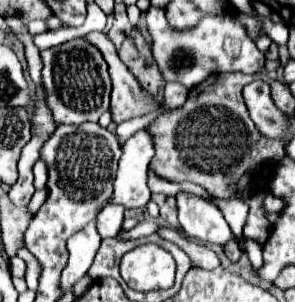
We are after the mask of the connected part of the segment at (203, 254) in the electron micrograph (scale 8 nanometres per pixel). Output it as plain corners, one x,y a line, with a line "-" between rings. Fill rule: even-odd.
162,228
158,234
160,234
162,238
166,238
166,240
170,240
170,242
174,242
176,246
180,246
180,248
190,256
192,266
202,268
202,270
210,270
210,268
218,268
218,266
220,266
218,256
216,256
210,248
206,248
206,246
194,242
194,240
188,240
188,238
184,238
184,236
180,236
176,230
172,230
172,228

